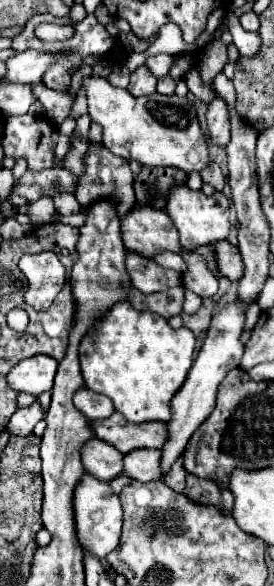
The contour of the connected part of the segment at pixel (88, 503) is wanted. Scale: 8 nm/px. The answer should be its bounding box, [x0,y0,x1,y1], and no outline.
[72,472,122,558]

